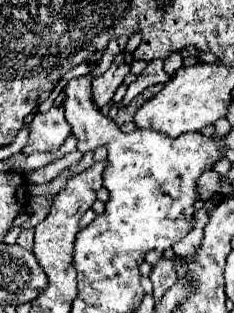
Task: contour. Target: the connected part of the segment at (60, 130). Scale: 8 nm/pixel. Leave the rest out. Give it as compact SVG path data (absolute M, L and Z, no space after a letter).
M51 108L49 112L37 112L31 122L31 134L27 146L21 150L25 156L33 152L53 152L57 150L65 138L71 134L71 126L65 120L63 108Z

